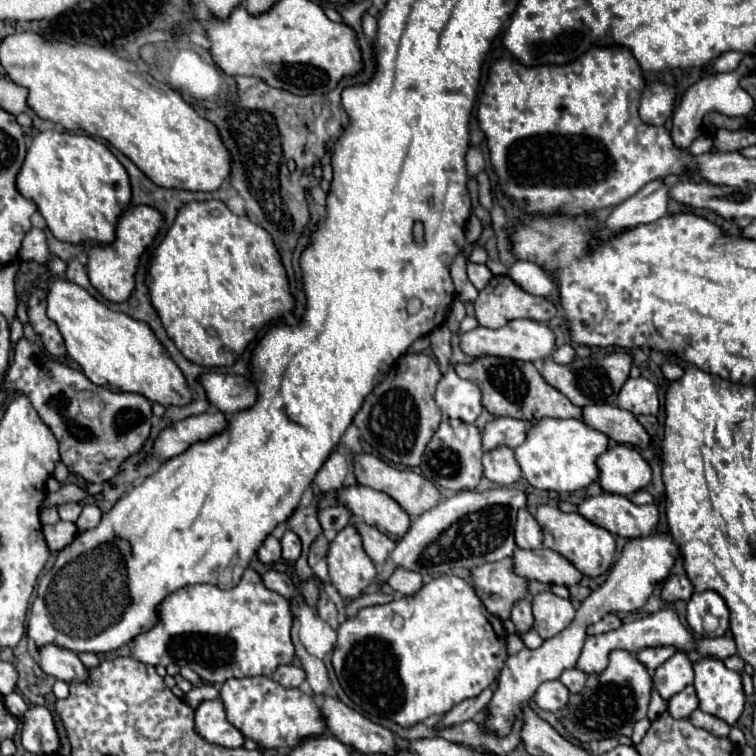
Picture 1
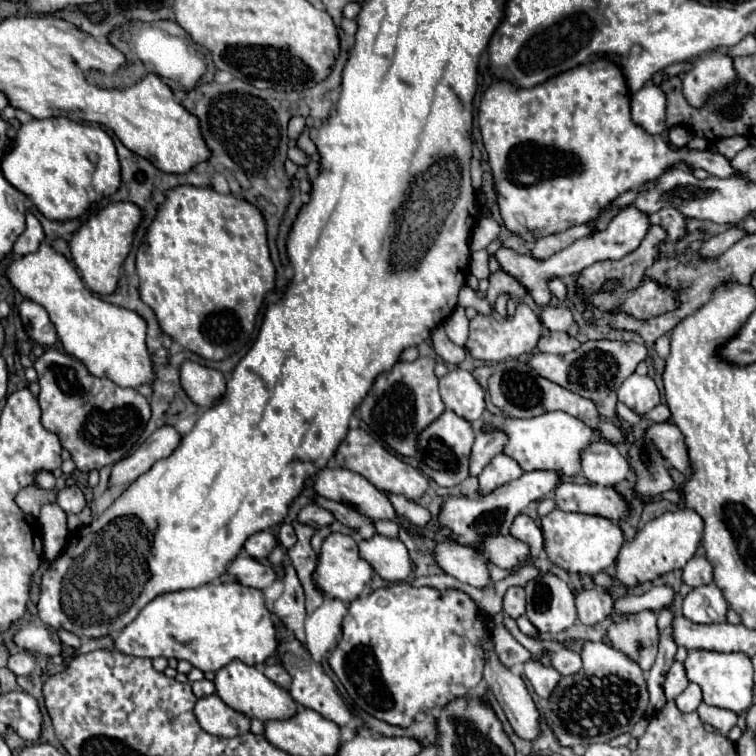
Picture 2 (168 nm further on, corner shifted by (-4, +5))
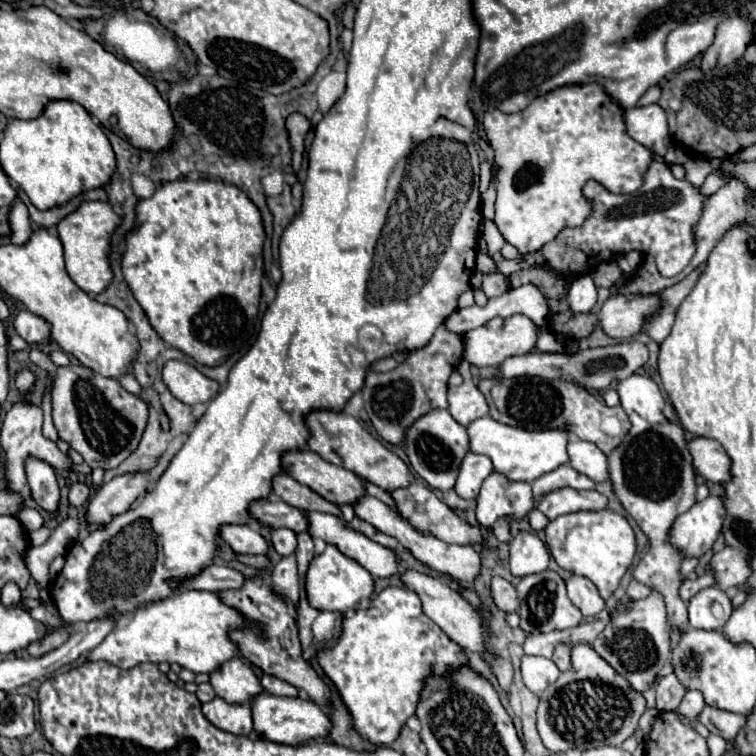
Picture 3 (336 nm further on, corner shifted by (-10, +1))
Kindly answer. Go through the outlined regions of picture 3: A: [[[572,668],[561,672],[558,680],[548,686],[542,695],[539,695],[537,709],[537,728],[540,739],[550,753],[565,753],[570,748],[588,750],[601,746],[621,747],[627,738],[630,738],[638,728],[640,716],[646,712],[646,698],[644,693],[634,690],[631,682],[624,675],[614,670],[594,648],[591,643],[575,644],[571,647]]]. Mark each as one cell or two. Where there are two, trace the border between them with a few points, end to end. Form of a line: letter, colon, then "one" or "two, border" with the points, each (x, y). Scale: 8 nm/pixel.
A: one

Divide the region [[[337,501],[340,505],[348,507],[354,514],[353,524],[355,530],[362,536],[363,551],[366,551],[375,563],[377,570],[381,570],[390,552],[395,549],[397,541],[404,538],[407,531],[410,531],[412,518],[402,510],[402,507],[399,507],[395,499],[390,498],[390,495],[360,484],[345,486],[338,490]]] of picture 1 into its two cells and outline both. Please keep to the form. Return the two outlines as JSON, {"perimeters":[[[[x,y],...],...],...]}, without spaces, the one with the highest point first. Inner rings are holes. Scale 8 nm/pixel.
{"perimeters":[[[[357,484],[338,490],[337,501],[352,511],[355,520],[376,527],[395,542],[410,531],[412,518],[386,493]]],[[[353,520],[355,530],[362,536],[363,551],[369,555],[372,562],[375,563],[377,570],[381,570],[384,562],[389,557],[397,542],[395,542],[388,534],[378,531],[376,527],[370,527],[366,523]]]]}

